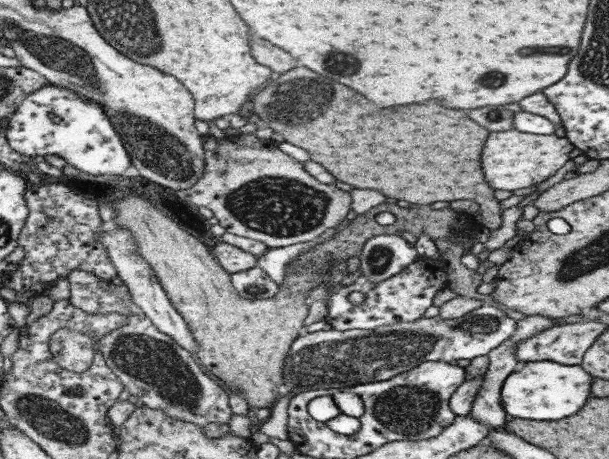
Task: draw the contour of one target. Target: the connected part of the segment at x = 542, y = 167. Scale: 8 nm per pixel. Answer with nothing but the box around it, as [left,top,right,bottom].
[481,129,573,191]

